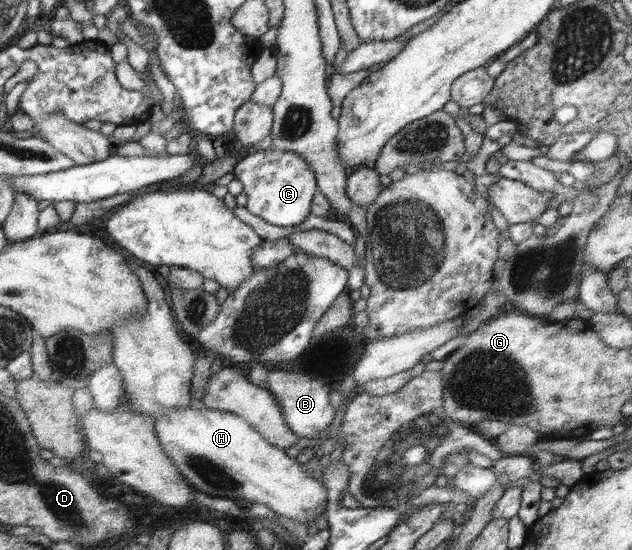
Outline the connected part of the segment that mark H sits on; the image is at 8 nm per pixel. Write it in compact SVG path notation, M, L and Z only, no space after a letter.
M193 407L173 410L154 420L157 437L169 453L178 470L190 478L190 484L200 492L210 496L222 496L230 500L246 500L252 504L264 504L278 515L286 516L294 522L311 522L327 507L327 490L317 476L307 476L302 465L291 458L280 447L270 444L244 418L224 410Z

